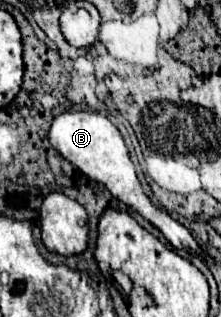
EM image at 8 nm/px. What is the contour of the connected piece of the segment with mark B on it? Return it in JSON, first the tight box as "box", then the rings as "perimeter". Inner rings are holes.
{"box":[48,111,198,255],"perimeter":[[[64,111],[62,115],[54,117],[52,127],[48,131],[48,139],[50,139],[52,147],[66,161],[70,161],[76,169],[80,169],[90,179],[104,183],[116,199],[120,199],[130,209],[138,211],[146,221],[150,221],[168,239],[168,243],[172,243],[174,249],[184,249],[192,255],[198,255],[198,243],[190,235],[190,231],[182,223],[172,219],[164,209],[152,205],[152,201],[144,193],[144,189],[136,177],[134,163],[128,157],[128,147],[122,139],[120,131],[116,129],[116,125],[108,119],[108,115],[100,115],[96,111]]]}

